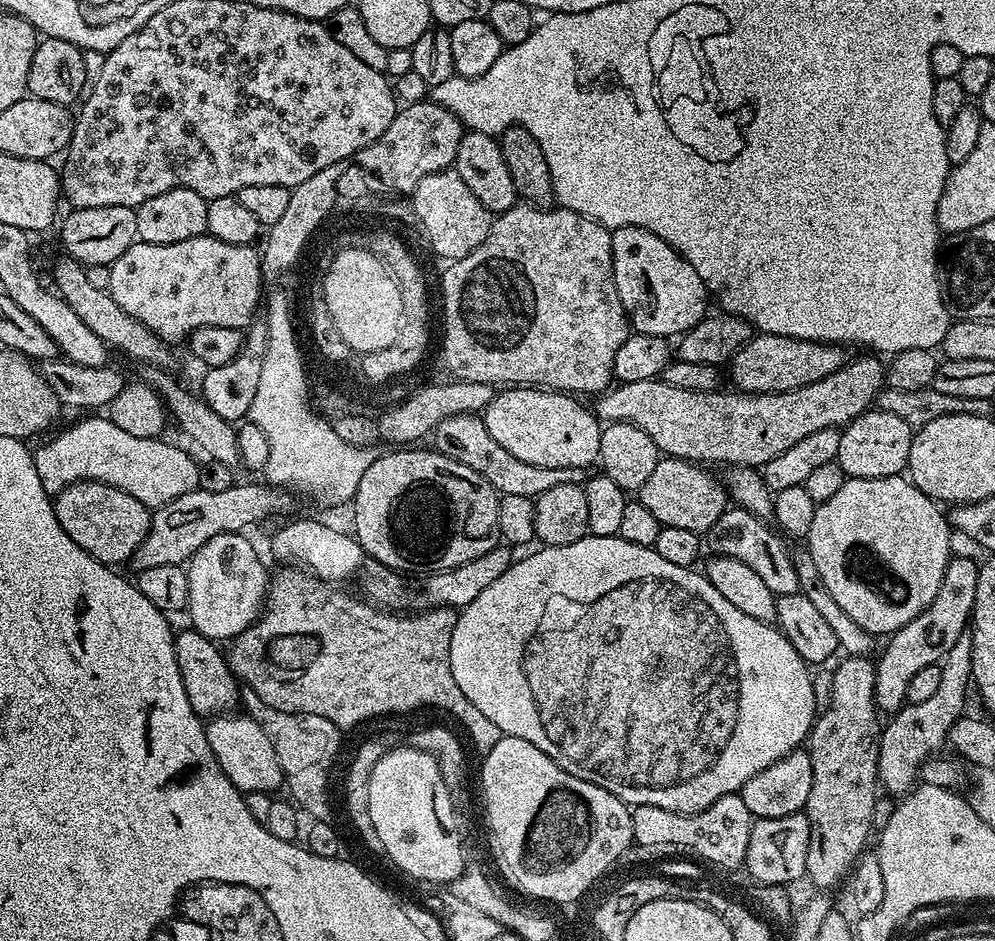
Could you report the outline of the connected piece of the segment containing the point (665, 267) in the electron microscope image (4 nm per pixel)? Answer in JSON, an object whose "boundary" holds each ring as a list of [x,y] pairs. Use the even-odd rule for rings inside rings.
{"boundary":[[[622,226],[611,229],[612,233],[612,273],[614,286],[618,290],[618,298],[622,298],[624,313],[633,333],[641,332],[651,336],[679,338],[689,332],[698,321],[703,320],[709,311],[710,293],[708,287],[698,278],[694,266],[686,262],[679,252],[675,252],[658,234],[638,226]]]}

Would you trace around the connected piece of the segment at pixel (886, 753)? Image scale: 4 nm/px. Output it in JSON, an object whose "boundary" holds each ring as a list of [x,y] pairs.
{"boundary":[[[965,630],[960,637],[958,638],[958,642],[954,642],[954,646],[950,646],[950,650],[944,655],[944,659],[940,664],[940,673],[942,674],[941,680],[938,681],[938,691],[931,696],[931,698],[926,698],[926,702],[914,702],[913,704],[905,703],[903,708],[899,708],[897,712],[891,713],[890,719],[892,720],[883,725],[880,729],[879,741],[880,741],[880,753],[878,754],[878,774],[880,775],[880,779],[878,781],[879,787],[881,789],[884,788],[888,792],[893,792],[896,795],[896,798],[903,797],[905,794],[912,791],[913,788],[917,787],[918,777],[920,775],[920,766],[924,763],[925,760],[929,759],[937,751],[936,748],[941,743],[942,745],[948,739],[948,732],[954,726],[954,722],[958,722],[958,718],[962,715],[965,715],[966,708],[964,708],[964,703],[968,700],[968,688],[970,692],[970,685],[972,684],[972,633],[971,631]]]}

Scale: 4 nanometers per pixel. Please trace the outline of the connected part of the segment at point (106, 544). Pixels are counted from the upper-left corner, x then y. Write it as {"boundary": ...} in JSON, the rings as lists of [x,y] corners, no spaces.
{"boundary":[[[97,480],[68,484],[55,493],[54,507],[62,530],[66,530],[86,554],[109,566],[127,565],[152,525],[152,512],[138,502],[138,498]]]}

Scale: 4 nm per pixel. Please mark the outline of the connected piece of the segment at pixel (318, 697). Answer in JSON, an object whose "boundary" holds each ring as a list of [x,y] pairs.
{"boundary":[[[284,566],[281,568],[284,569],[277,576],[275,573],[271,577],[266,603],[260,613],[260,619],[255,620],[245,632],[234,637],[226,648],[228,664],[237,680],[247,691],[249,688],[261,700],[259,703],[263,707],[294,714],[318,714],[322,718],[330,718],[330,722],[334,722],[341,730],[348,730],[355,724],[364,724],[367,720],[374,719],[375,716],[392,716],[395,712],[412,712],[415,708],[441,708],[442,711],[449,712],[468,731],[469,738],[476,743],[477,753],[489,752],[494,746],[494,742],[500,740],[502,733],[498,730],[498,726],[494,726],[494,722],[490,722],[490,718],[486,718],[486,714],[482,714],[482,710],[478,710],[478,706],[474,706],[470,702],[470,698],[466,698],[466,694],[462,694],[462,690],[458,690],[458,682],[454,682],[454,674],[450,666],[450,642],[452,641],[452,631],[456,625],[457,613],[453,609],[436,606],[428,610],[432,612],[424,612],[421,616],[389,614],[363,599],[360,599],[361,601],[355,600],[348,592],[328,593],[329,585],[325,581],[299,567]]]}

